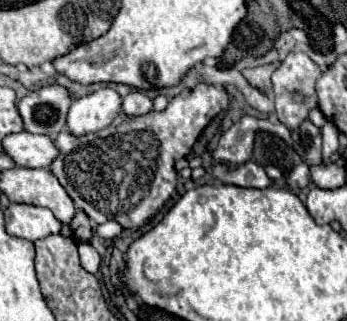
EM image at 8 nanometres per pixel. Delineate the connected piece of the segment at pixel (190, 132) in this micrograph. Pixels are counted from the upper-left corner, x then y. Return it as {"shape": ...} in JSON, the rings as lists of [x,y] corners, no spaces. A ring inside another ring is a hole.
{"shape":[[[200,83],[186,95],[174,97],[164,113],[150,111],[140,117],[120,113],[106,129],[82,137],[60,131],[54,139],[60,153],[50,171],[92,223],[114,219],[124,229],[138,229],[174,193],[178,183],[174,163],[190,153],[204,127],[228,105],[230,97],[222,87]]]}

